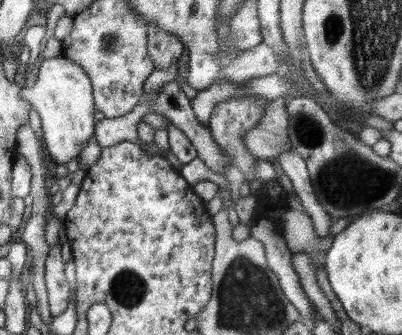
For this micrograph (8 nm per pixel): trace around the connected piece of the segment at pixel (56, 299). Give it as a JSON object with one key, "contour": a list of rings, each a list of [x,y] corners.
{"contour":[[[61,244],[49,250],[45,261],[45,284],[47,287],[47,300],[51,315],[56,317],[67,309],[70,298],[70,287],[64,276],[64,260],[61,256]]]}

